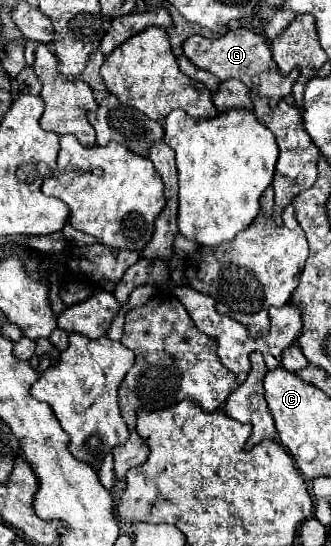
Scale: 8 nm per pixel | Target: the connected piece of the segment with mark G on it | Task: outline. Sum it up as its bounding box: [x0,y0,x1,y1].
[183,29,297,99]

